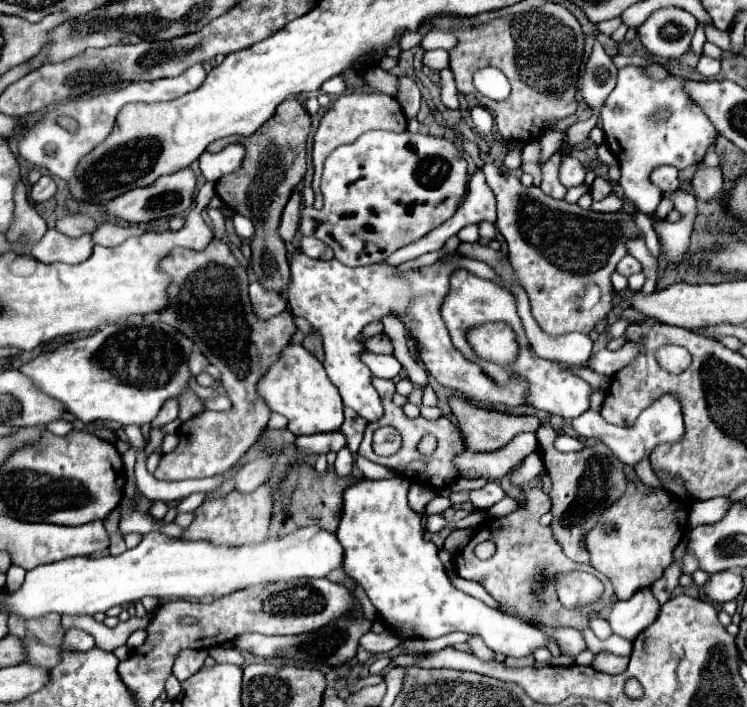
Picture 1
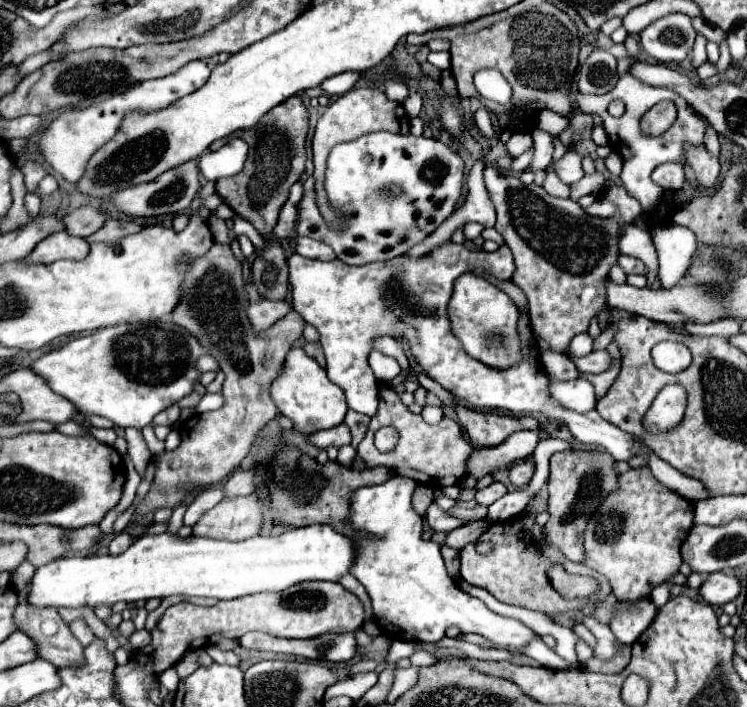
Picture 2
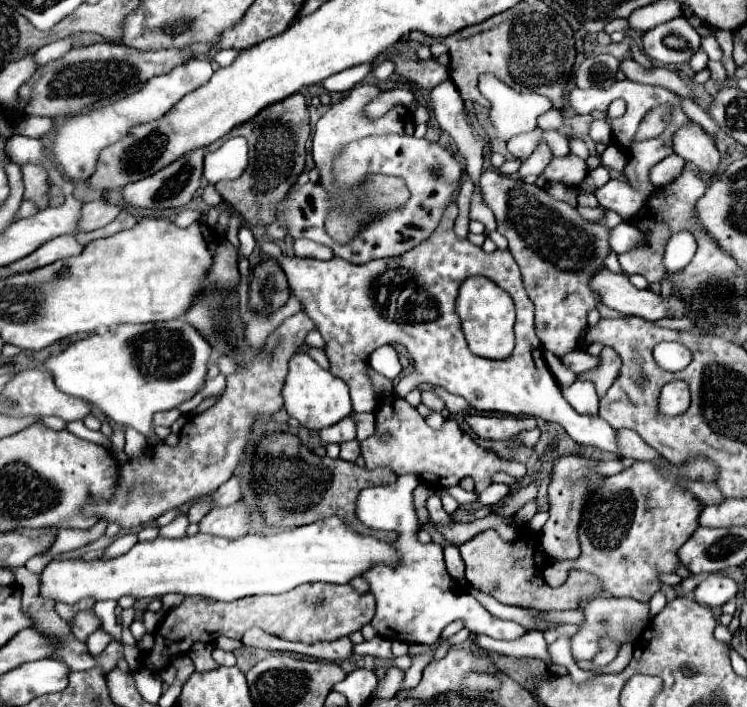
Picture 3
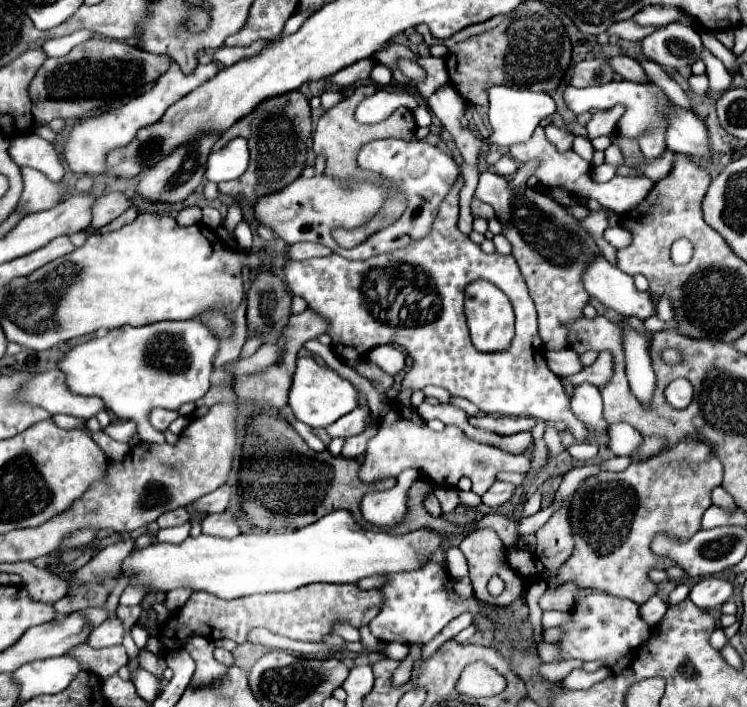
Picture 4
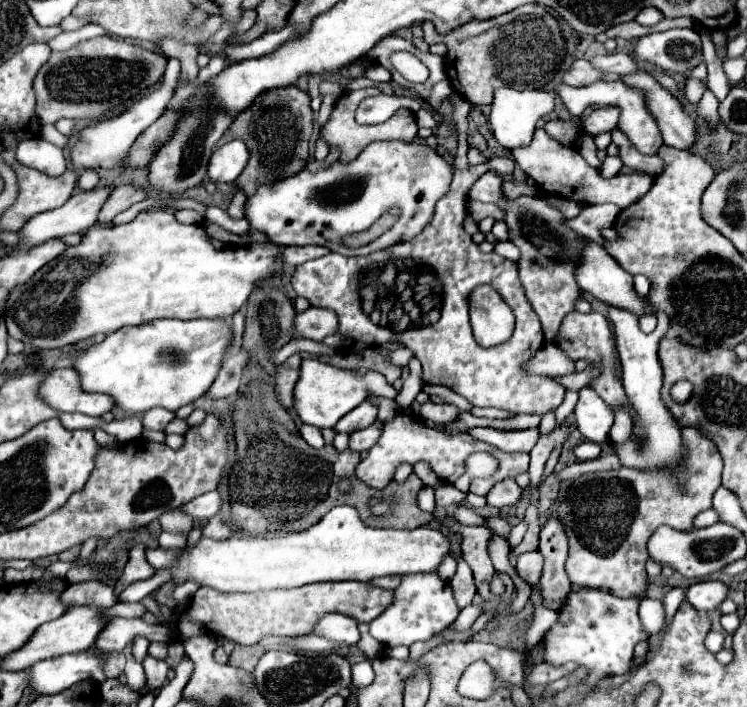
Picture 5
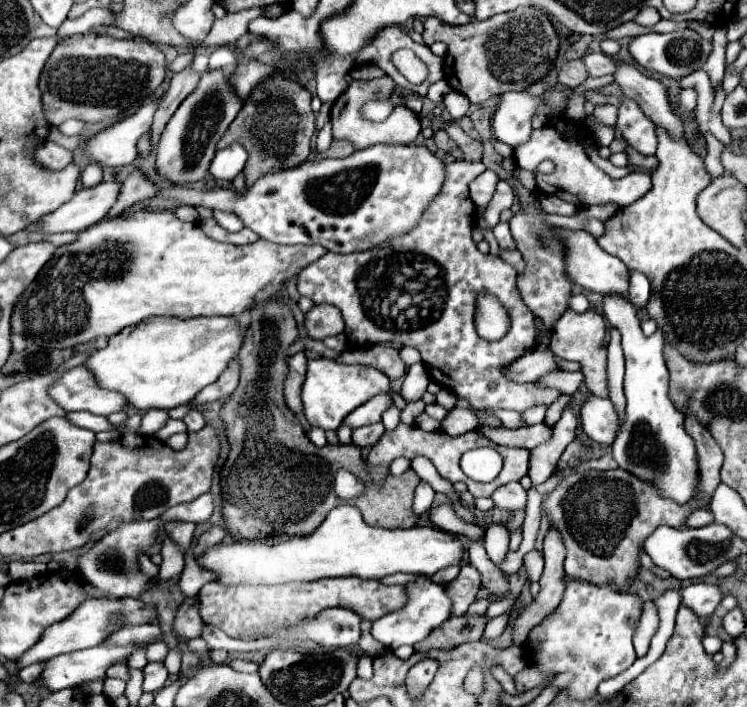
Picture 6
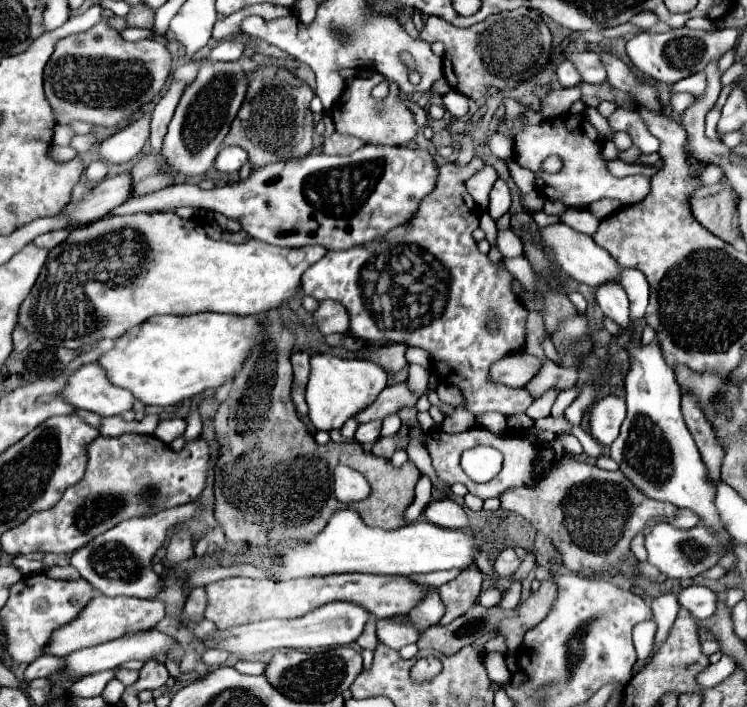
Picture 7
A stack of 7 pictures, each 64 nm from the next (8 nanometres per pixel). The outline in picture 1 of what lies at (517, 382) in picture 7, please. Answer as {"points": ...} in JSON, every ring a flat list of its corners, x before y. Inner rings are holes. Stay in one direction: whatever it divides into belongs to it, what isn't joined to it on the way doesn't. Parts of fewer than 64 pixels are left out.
{"points":[[626,342,620,350,616,350,616,352,612,352,612,350,600,350,596,356,592,356,588,362,586,362,586,366,588,368,592,368,594,372,598,372,598,374,608,374,608,376,614,376,620,368,624,368,626,364,630,364,634,358,636,358,636,354,638,354,638,350,642,350,642,344,638,344,638,342]]}

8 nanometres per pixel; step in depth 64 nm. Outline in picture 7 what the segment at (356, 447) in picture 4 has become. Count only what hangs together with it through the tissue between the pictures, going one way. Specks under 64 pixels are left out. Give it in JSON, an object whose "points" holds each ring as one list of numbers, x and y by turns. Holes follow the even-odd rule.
{"points":[[374,420,374,422,368,422,368,424,360,424,358,430,356,430,354,440,360,442,360,444,376,442,380,438,380,428,382,428,382,420]]}

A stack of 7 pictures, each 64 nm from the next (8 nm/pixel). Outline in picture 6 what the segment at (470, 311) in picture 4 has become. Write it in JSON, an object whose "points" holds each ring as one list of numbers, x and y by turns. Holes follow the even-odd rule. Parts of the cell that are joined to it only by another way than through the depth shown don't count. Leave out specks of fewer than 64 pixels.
{"points":[[482,292,482,294,478,294,474,324,476,324,478,336,494,342,494,340,500,340,502,336,506,336,506,332,510,328,510,318,494,294]]}

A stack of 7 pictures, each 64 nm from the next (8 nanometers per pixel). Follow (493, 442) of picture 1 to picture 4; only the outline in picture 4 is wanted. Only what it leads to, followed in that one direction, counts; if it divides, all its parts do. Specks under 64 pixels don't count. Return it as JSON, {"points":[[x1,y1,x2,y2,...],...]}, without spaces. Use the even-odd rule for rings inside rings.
{"points":[[470,416,468,422,474,428,482,428,500,436,512,436,520,432,528,432,534,428,534,418,512,418,512,416]]}

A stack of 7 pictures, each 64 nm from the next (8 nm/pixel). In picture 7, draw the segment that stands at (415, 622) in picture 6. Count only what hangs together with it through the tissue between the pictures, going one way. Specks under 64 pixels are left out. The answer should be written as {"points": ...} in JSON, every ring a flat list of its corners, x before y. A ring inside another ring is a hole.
{"points":[[428,588,424,592,424,598,420,604,416,604,408,614,404,614,404,620,394,620,394,618,382,618,376,622,376,636,382,644,399,651,406,644,418,642,418,636,440,622,444,616,446,606,440,600,438,588]]}

